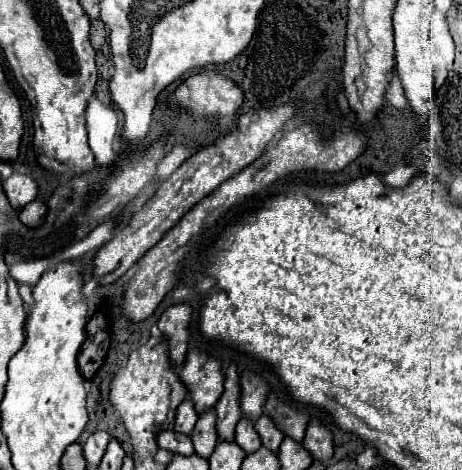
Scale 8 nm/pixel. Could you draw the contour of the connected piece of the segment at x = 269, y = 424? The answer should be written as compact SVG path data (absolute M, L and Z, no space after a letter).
M263 413L257 419L257 431L259 431L261 439L263 439L263 445L269 447L271 451L277 451L279 445L281 445L281 441L285 439L285 433L275 425L275 421L267 413Z

